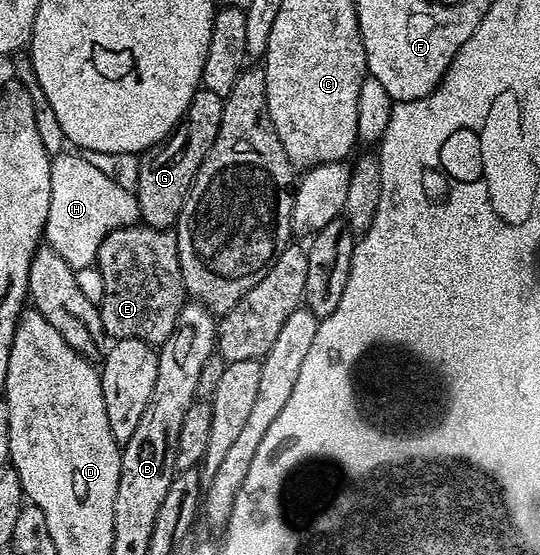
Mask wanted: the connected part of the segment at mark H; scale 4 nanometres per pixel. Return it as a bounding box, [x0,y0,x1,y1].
[43,151,140,270]

